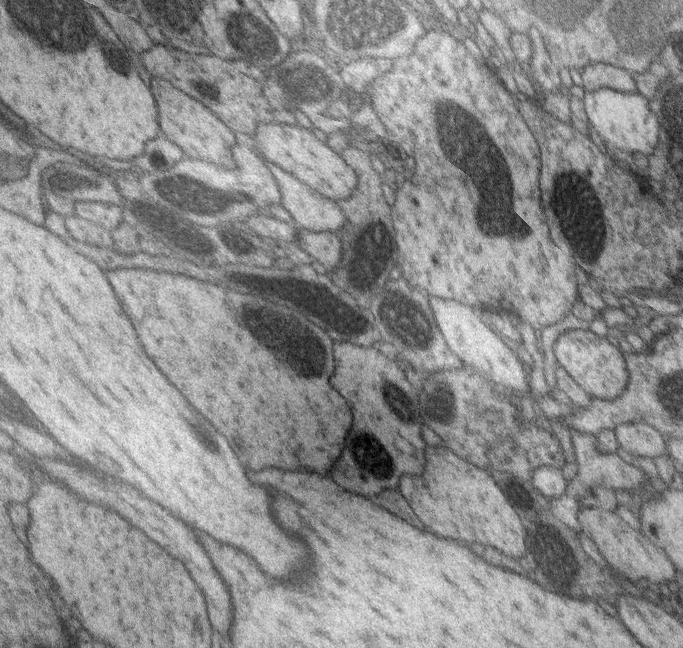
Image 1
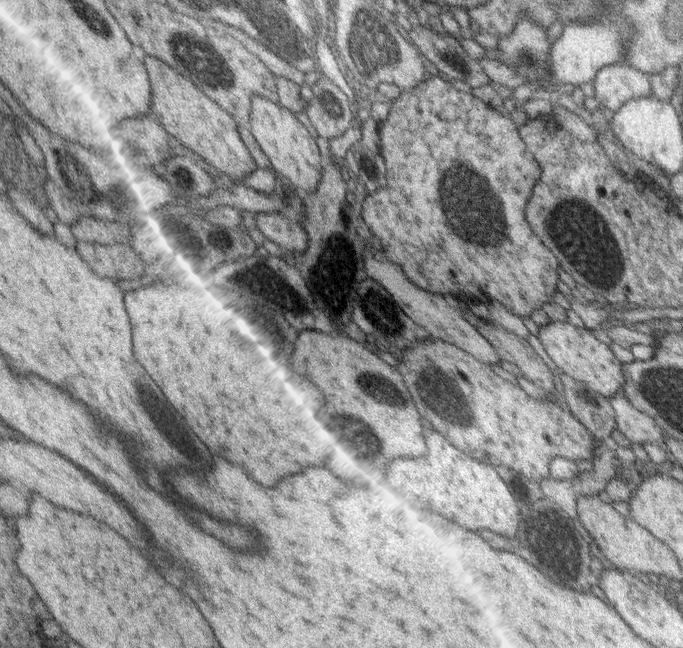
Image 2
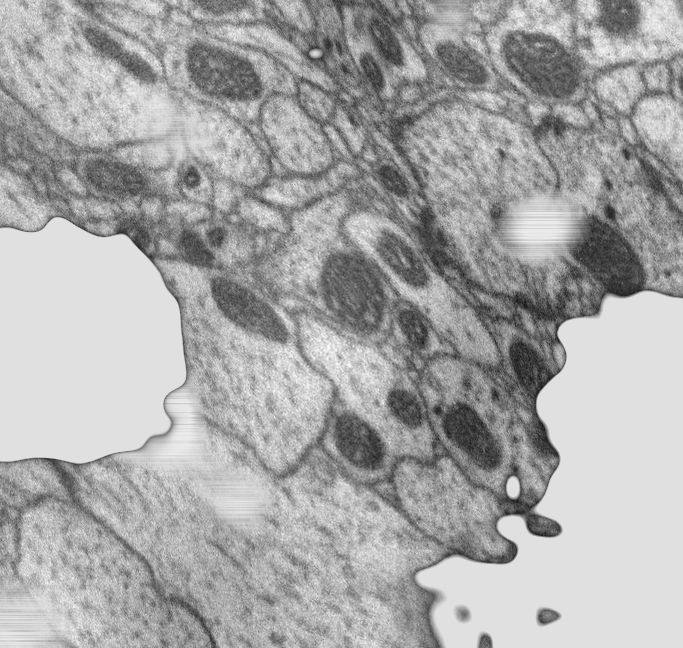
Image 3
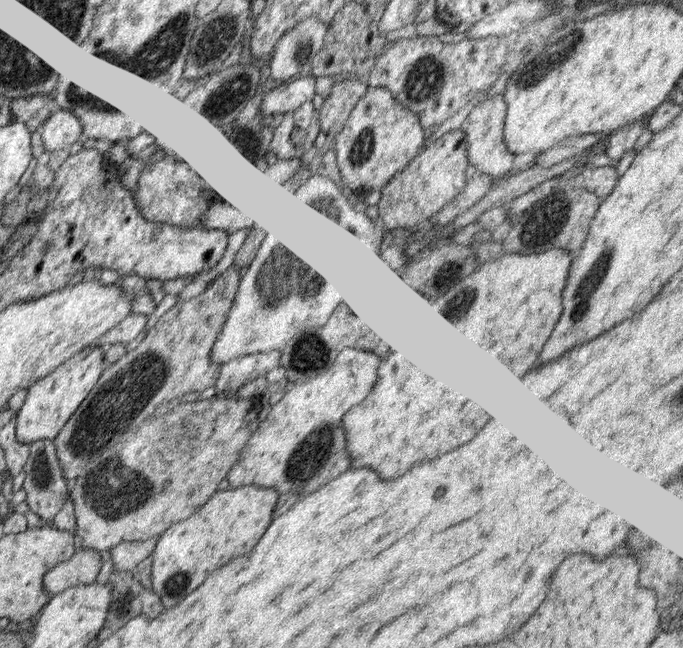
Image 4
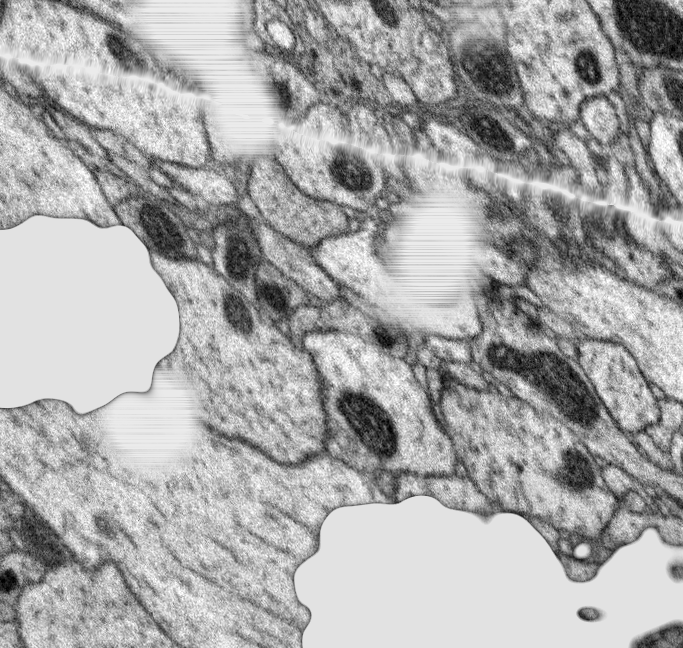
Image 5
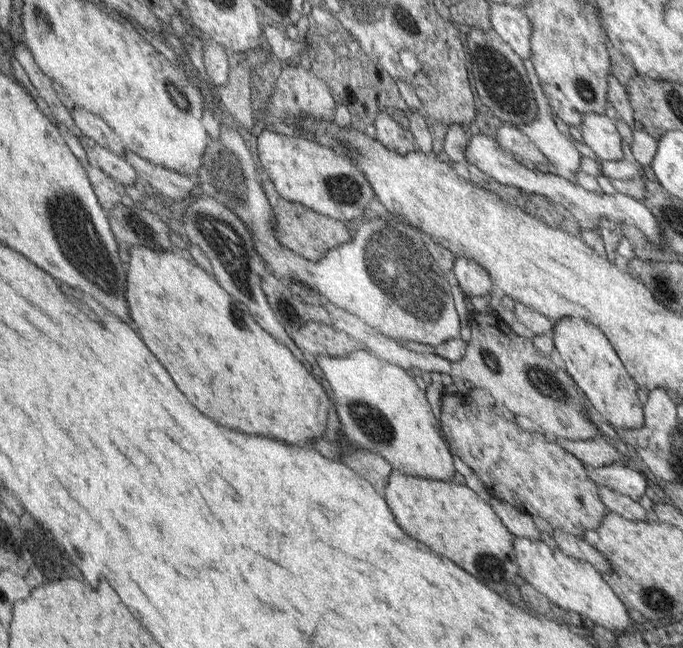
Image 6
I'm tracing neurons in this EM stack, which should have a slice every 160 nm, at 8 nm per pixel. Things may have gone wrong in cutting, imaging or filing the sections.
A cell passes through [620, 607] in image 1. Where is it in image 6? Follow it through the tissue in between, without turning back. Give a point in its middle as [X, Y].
[571, 584]

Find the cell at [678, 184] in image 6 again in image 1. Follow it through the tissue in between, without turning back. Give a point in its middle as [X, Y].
[624, 122]

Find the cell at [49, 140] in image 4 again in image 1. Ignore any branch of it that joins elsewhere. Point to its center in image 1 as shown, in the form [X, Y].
[595, 77]

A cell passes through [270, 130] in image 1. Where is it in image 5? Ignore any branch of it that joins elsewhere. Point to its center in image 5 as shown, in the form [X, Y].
[331, 160]

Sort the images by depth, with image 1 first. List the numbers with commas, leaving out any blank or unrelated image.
1, 2, 3, 4, 5, 6

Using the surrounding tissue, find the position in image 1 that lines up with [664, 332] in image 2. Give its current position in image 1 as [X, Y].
[681, 338]

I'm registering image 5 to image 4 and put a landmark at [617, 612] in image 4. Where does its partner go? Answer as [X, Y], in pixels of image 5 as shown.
[58, 597]

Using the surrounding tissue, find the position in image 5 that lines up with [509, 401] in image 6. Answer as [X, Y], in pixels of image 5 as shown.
[526, 402]

